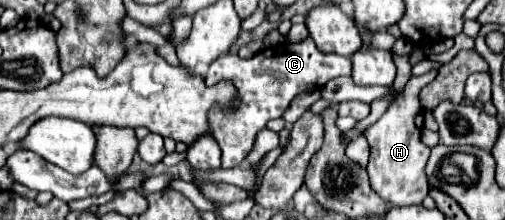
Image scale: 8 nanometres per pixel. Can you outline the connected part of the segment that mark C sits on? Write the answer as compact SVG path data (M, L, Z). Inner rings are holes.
M306 38L304 42L298 44L286 42L274 48L276 50L266 48L248 60L240 58L238 54L220 56L210 64L204 76L206 86L214 86L222 80L228 80L236 88L236 98L228 106L212 106L208 114L210 132L222 150L222 168L240 166L246 154L252 150L256 134L262 128L266 128L268 120L282 116L284 110L294 100L294 96L308 90L318 90L332 78L350 76L352 70L350 58L320 52L314 46L312 38Z

